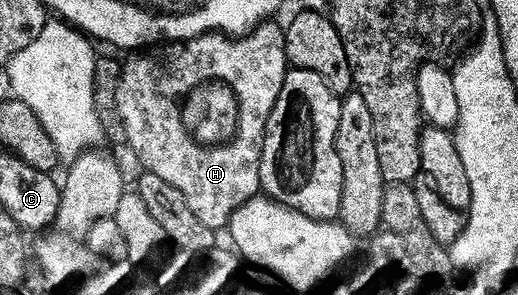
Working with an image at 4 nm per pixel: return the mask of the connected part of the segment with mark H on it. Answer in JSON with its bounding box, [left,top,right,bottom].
[117,22,290,230]

